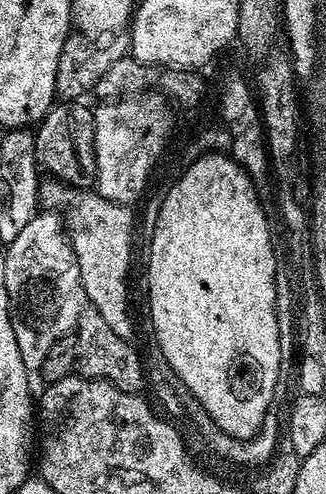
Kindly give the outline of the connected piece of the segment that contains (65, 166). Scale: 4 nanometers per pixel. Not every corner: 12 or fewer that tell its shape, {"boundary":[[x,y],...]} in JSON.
{"boundary":[[56,103],[35,158],[64,185],[95,175],[95,114]]}

